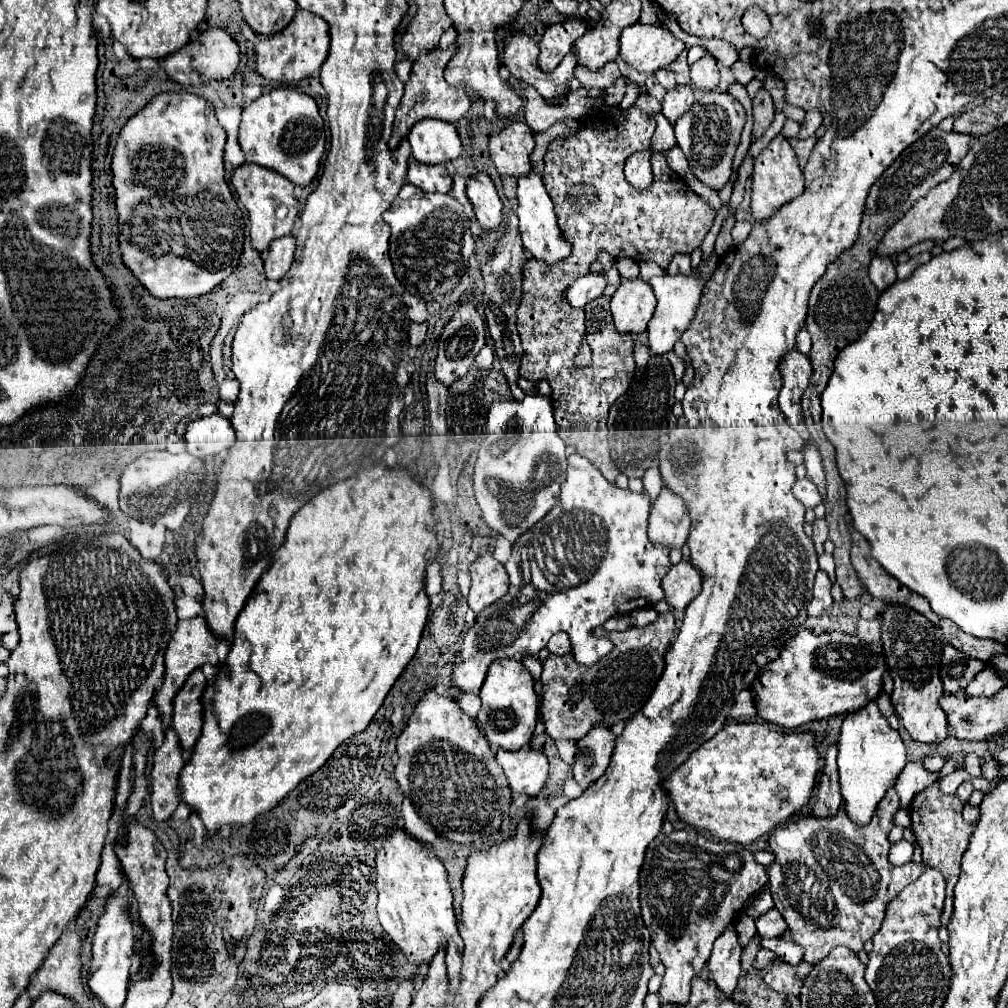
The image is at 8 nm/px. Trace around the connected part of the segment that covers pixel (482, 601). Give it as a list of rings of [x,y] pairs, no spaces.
[[[491,552],[479,556],[469,566],[469,574],[471,574],[473,582],[471,582],[467,602],[475,614],[483,612],[487,606],[501,600],[509,590],[505,566],[499,564]]]

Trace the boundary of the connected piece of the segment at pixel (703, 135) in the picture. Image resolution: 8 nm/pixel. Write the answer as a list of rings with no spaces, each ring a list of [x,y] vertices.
[[[707,92],[675,122],[675,138],[687,156],[693,174],[713,190],[721,190],[731,176],[731,162],[747,120],[745,108],[729,92]]]

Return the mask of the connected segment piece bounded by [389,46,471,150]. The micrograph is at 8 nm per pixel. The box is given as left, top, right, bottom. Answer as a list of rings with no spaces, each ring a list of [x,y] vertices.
[[[451,46],[449,50],[431,50],[425,56],[419,56],[413,62],[413,70],[411,70],[411,78],[405,84],[405,94],[401,98],[401,104],[395,112],[395,122],[393,122],[393,136],[389,140],[389,148],[397,150],[401,140],[407,138],[409,130],[413,128],[413,124],[417,124],[423,118],[439,118],[445,122],[455,124],[459,118],[463,118],[471,106],[471,100],[467,96],[467,92],[463,88],[451,88],[445,78],[443,78],[443,70],[447,66],[447,62],[453,58],[455,48]]]

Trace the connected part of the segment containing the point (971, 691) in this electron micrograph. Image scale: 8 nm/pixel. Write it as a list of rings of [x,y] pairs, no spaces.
[[[985,668],[985,670],[981,670],[975,678],[973,678],[973,682],[967,686],[967,694],[969,696],[993,696],[995,692],[999,692],[1003,686],[1005,686],[1007,682],[1005,682],[1005,678],[997,672],[997,670],[993,670],[993,668]]]

